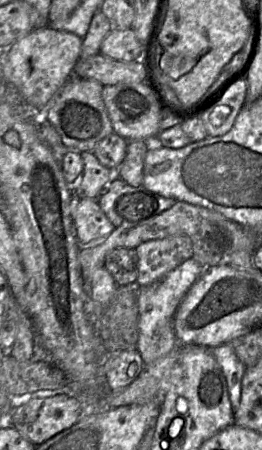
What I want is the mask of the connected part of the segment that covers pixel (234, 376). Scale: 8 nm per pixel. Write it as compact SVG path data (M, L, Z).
M222 344L214 348L208 348L221 367L227 381L229 398L233 412L241 401L241 382L246 367L236 355L230 344Z

